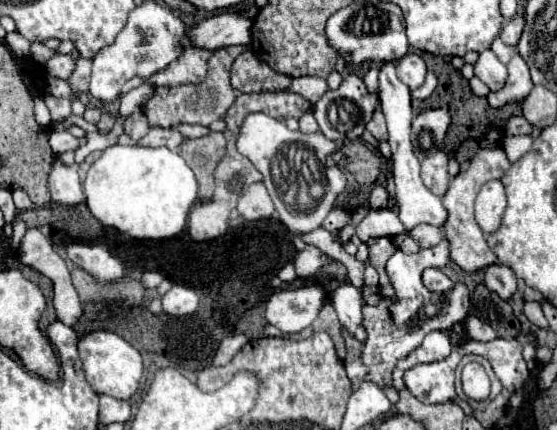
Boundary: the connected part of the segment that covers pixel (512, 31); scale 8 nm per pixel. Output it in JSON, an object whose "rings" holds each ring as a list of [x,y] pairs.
{"rings":[[[515,16],[515,18],[507,20],[507,24],[505,24],[503,30],[501,30],[501,40],[503,40],[505,44],[515,46],[515,44],[519,42],[521,32],[523,32],[523,24],[525,24],[523,16]]]}

